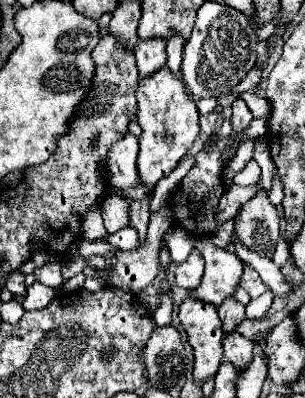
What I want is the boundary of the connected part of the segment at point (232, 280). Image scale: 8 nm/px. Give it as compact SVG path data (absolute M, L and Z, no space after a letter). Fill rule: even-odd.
M200 235L194 245L206 259L206 271L198 289L190 291L190 297L218 307L226 297L234 295L242 277L242 261L234 253L216 247L206 235Z

